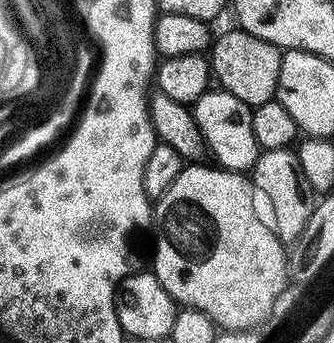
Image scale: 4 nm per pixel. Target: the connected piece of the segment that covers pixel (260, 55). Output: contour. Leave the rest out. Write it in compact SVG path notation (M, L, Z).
M232 27L232 32L223 32L214 37L209 49L211 75L214 83L233 98L241 98L249 107L256 108L275 99L277 78L281 78L281 58L284 49L273 46L242 28Z

